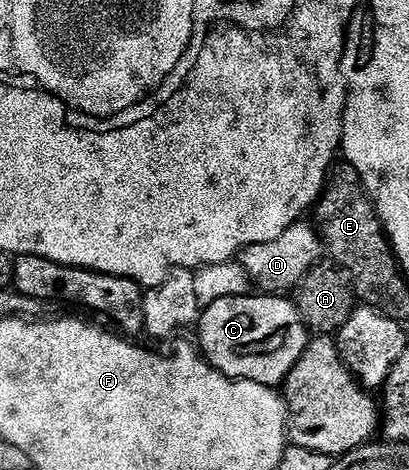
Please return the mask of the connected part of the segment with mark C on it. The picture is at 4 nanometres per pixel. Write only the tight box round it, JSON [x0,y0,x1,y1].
[198,292,309,388]

